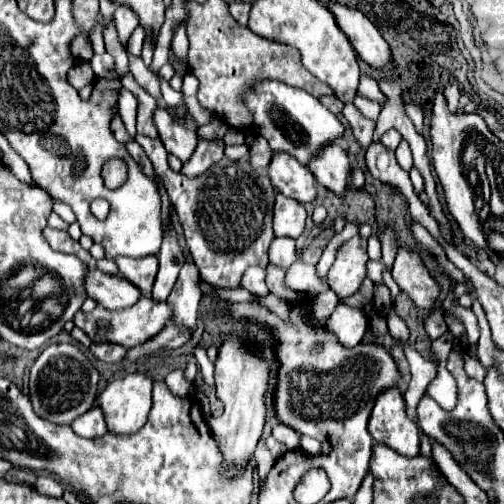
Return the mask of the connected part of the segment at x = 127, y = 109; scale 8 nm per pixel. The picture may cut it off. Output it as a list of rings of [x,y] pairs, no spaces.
[[[125,88],[119,90],[119,114],[121,114],[121,118],[123,118],[124,126],[129,135],[135,139],[137,134],[137,98],[135,98],[129,90],[125,90]]]

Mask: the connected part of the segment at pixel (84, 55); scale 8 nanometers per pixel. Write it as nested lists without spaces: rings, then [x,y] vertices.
[[[77,34],[71,42],[69,42],[69,50],[71,54],[77,58],[77,60],[83,60],[83,62],[89,62],[93,58],[93,50],[91,50],[91,44],[87,42],[87,38],[83,34]]]

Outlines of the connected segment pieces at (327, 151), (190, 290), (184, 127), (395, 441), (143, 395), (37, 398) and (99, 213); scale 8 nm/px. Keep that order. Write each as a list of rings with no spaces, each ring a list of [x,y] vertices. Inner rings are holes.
[[[337,144],[321,148],[321,152],[317,152],[317,160],[313,160],[313,164],[309,164],[307,168],[313,172],[319,184],[333,192],[343,192],[349,186],[347,178],[351,172],[351,162]]]
[[[183,264],[179,278],[175,282],[175,288],[167,298],[167,304],[173,310],[171,322],[177,322],[185,330],[195,328],[197,306],[199,306],[199,300],[203,296],[199,286],[197,286],[197,280],[199,280],[199,272],[197,272],[195,264]]]
[[[158,107],[154,113],[154,122],[163,146],[167,152],[173,152],[181,162],[187,162],[197,146],[197,124],[191,120],[191,116],[185,116],[185,122],[180,123],[181,117],[170,114],[166,109]]]
[[[389,388],[377,396],[367,428],[375,442],[383,442],[407,458],[419,456],[419,426],[407,418],[399,388]]]
[[[129,374],[123,380],[113,380],[97,398],[99,408],[103,410],[107,430],[115,436],[129,436],[145,426],[147,414],[151,408],[151,384],[153,380],[145,374]]]
[[[51,344],[47,346],[35,364],[31,366],[29,374],[29,398],[33,402],[33,410],[43,420],[55,424],[69,424],[89,408],[93,408],[97,396],[97,382],[99,374],[89,362],[89,358],[71,344]]]
[[[93,200],[91,202],[91,212],[93,212],[93,216],[95,218],[99,218],[99,220],[105,220],[107,218],[109,212],[107,212],[107,208],[110,210],[110,205],[107,204],[107,200]]]

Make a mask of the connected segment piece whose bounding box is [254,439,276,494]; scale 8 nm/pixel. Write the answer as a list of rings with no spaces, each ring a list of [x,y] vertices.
[[[260,439],[255,450],[254,459],[257,462],[257,470],[259,470],[259,474],[261,474],[261,478],[259,478],[259,494],[261,494],[261,492],[263,492],[265,474],[268,474],[269,470],[271,470],[276,462],[276,458],[271,456],[265,442]]]

